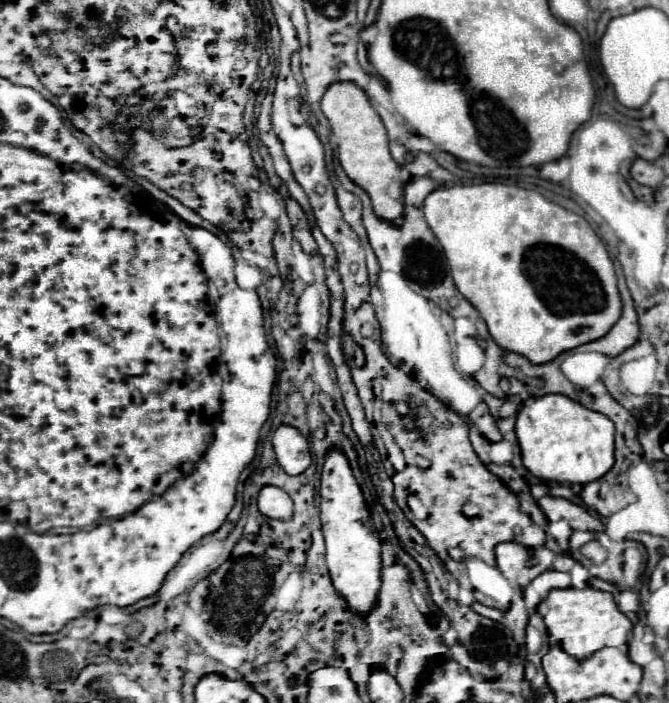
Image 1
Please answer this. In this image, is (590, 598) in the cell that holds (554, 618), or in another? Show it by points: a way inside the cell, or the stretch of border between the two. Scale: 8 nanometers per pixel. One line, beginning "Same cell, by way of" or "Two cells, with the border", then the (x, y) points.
Same cell, by way of (556, 618)

